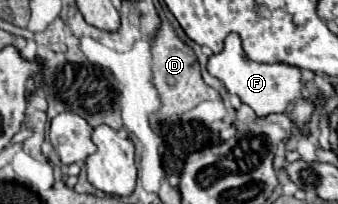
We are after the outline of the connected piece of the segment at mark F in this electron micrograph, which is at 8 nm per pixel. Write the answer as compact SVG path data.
M236 33L226 37L226 45L220 53L212 55L208 61L208 73L220 79L228 93L236 93L242 103L250 105L258 117L264 117L268 113L284 113L288 103L294 99L300 99L302 81L300 81L300 69L286 65L286 63L256 63L244 55L244 49L240 45L240 39Z

